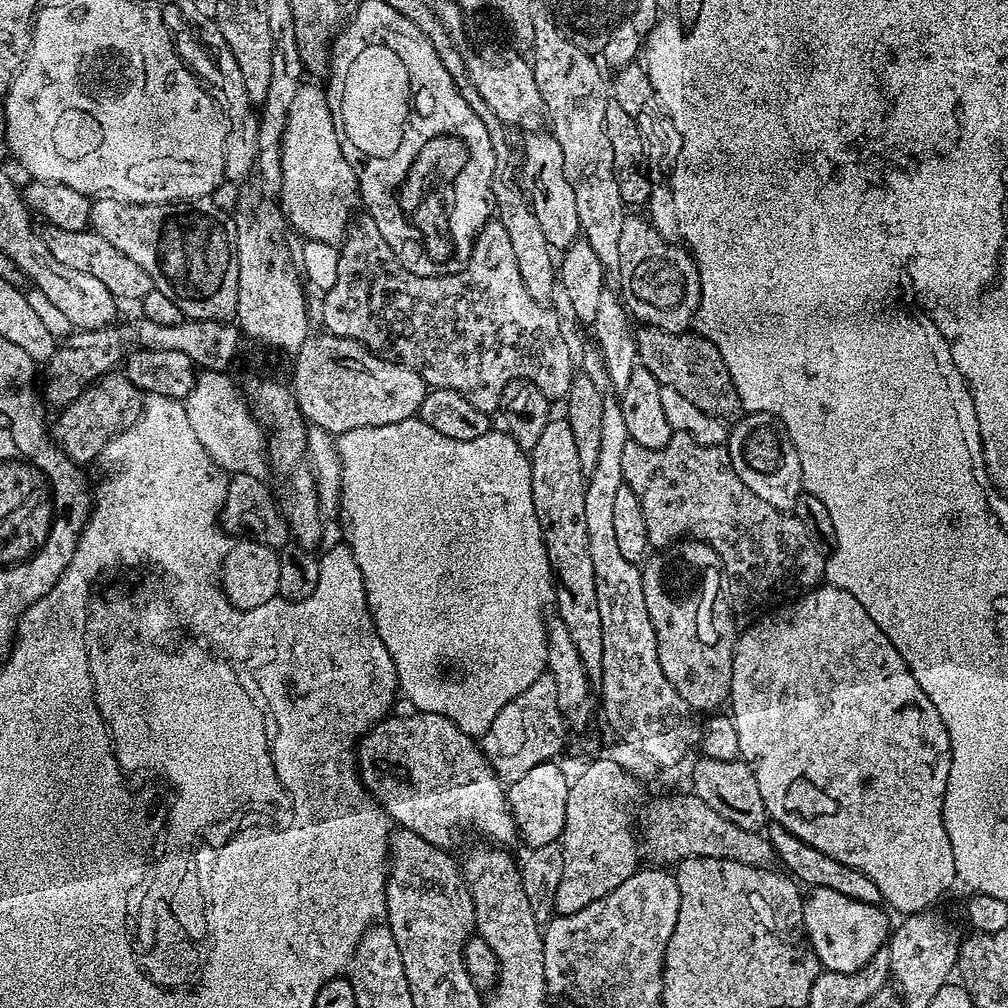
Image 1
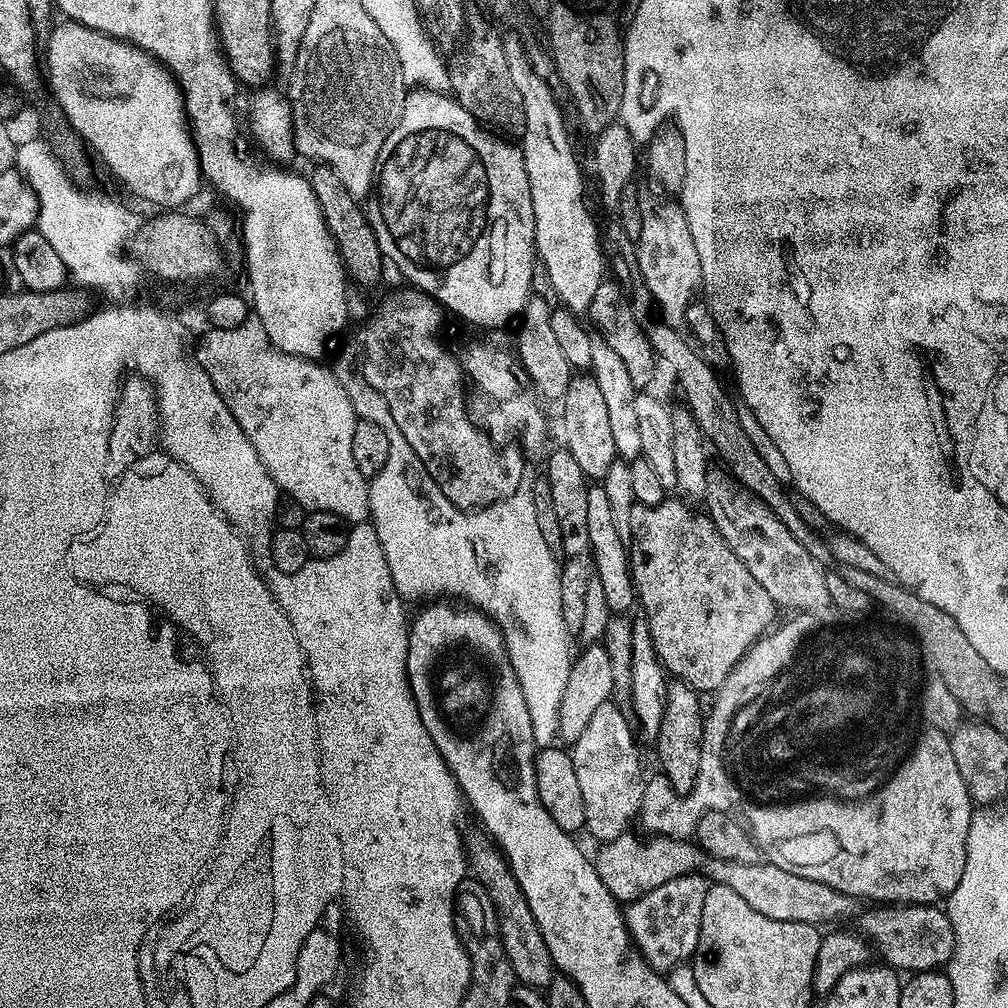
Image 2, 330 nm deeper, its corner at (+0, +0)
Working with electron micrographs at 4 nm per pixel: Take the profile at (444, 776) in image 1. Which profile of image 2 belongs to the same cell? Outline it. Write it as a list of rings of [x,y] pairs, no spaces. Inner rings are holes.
[[[487,839],[469,843],[466,848],[466,864],[476,875],[475,883],[486,893],[491,907],[494,909],[500,930],[500,941],[504,947],[504,956],[513,977],[523,987],[537,990],[547,989],[554,975],[554,965],[550,958],[550,950],[538,930],[538,922],[534,922],[534,914],[530,914],[530,906],[518,886],[508,862],[503,855]]]

